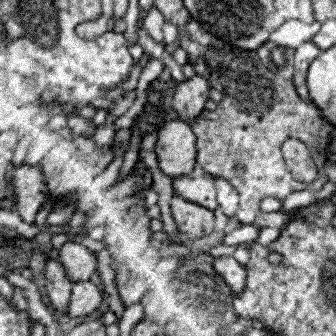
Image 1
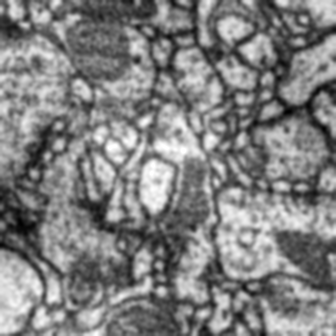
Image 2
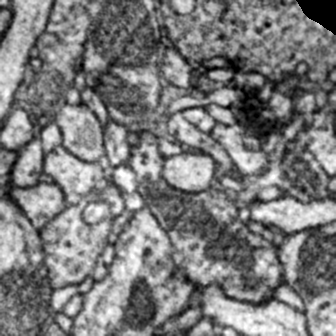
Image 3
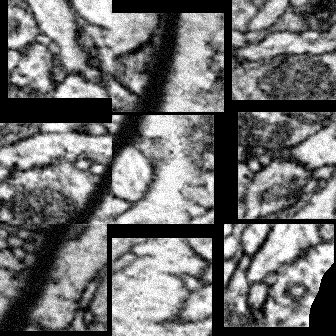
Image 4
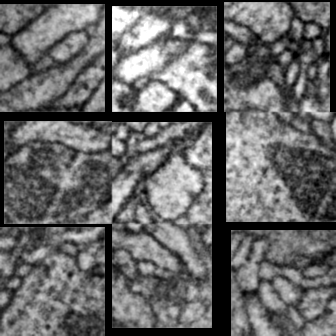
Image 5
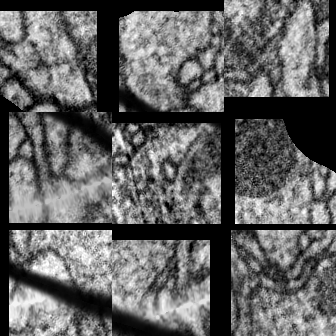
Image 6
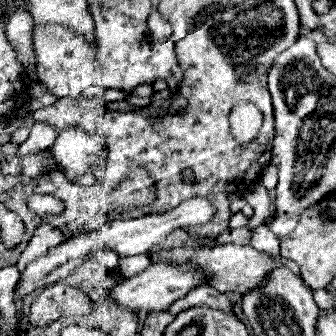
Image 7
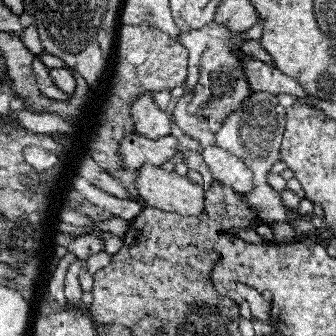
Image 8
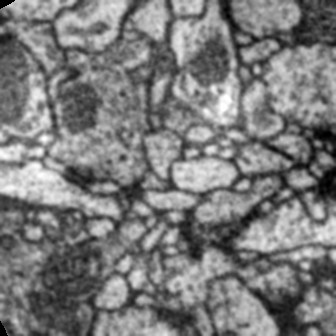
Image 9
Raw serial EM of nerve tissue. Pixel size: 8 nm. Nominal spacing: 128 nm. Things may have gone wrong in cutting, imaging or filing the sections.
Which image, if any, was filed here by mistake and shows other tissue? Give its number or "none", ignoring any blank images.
7

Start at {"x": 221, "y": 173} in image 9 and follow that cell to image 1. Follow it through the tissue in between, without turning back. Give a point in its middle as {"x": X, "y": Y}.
{"x": 175, "y": 149}

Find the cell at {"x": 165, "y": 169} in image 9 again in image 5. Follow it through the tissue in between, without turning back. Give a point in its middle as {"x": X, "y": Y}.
{"x": 88, "y": 139}

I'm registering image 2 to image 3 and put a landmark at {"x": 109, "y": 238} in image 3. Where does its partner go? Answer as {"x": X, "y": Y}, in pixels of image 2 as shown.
{"x": 259, "y": 173}

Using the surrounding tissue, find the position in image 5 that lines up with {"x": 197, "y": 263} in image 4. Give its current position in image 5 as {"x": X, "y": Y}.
{"x": 119, "y": 84}

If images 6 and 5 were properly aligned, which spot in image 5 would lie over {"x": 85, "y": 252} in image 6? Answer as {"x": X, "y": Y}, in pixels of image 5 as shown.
{"x": 239, "y": 174}

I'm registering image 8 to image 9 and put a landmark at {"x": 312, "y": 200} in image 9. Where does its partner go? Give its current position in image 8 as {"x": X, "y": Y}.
{"x": 265, "y": 248}

